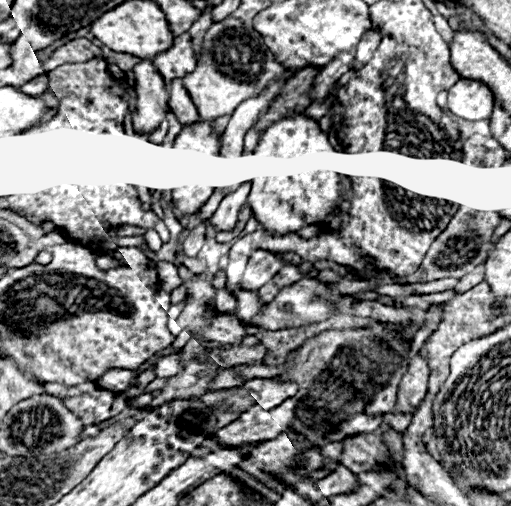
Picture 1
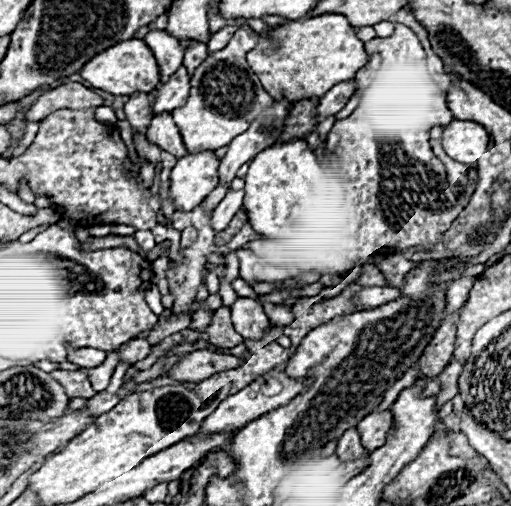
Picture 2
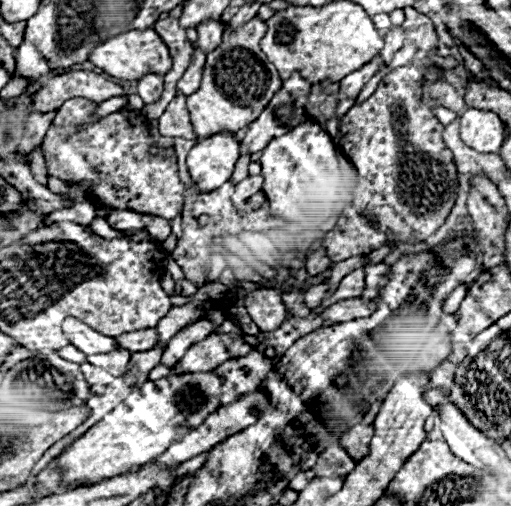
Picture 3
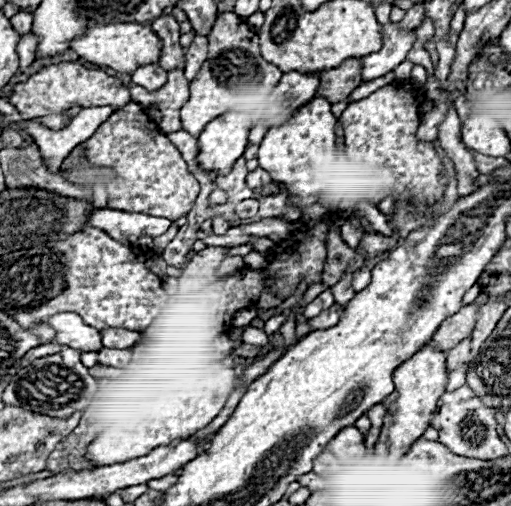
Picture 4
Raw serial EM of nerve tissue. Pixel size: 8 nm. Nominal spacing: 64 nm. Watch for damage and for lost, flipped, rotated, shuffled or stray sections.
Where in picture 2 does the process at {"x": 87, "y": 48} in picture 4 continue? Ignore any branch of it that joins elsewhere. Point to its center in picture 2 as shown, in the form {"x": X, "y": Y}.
{"x": 130, "y": 67}

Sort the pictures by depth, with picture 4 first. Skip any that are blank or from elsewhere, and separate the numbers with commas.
4, 3, 2, 1

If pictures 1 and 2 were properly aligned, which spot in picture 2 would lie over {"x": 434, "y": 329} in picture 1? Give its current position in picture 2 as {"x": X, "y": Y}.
{"x": 455, "y": 307}

